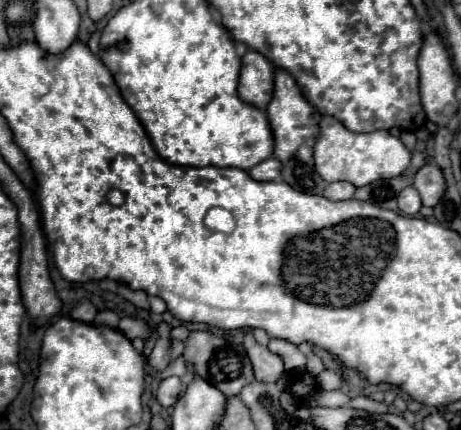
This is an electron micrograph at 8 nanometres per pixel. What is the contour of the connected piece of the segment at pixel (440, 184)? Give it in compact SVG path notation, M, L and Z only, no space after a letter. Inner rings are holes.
M423 165L413 179L413 187L419 191L423 205L435 207L445 193L445 177L437 165Z

